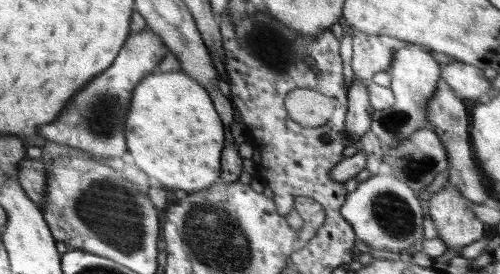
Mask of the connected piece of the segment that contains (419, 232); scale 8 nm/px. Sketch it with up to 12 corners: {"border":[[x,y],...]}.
{"border":[[392,175],[360,182],[343,218],[373,250],[422,242],[417,193]]}

